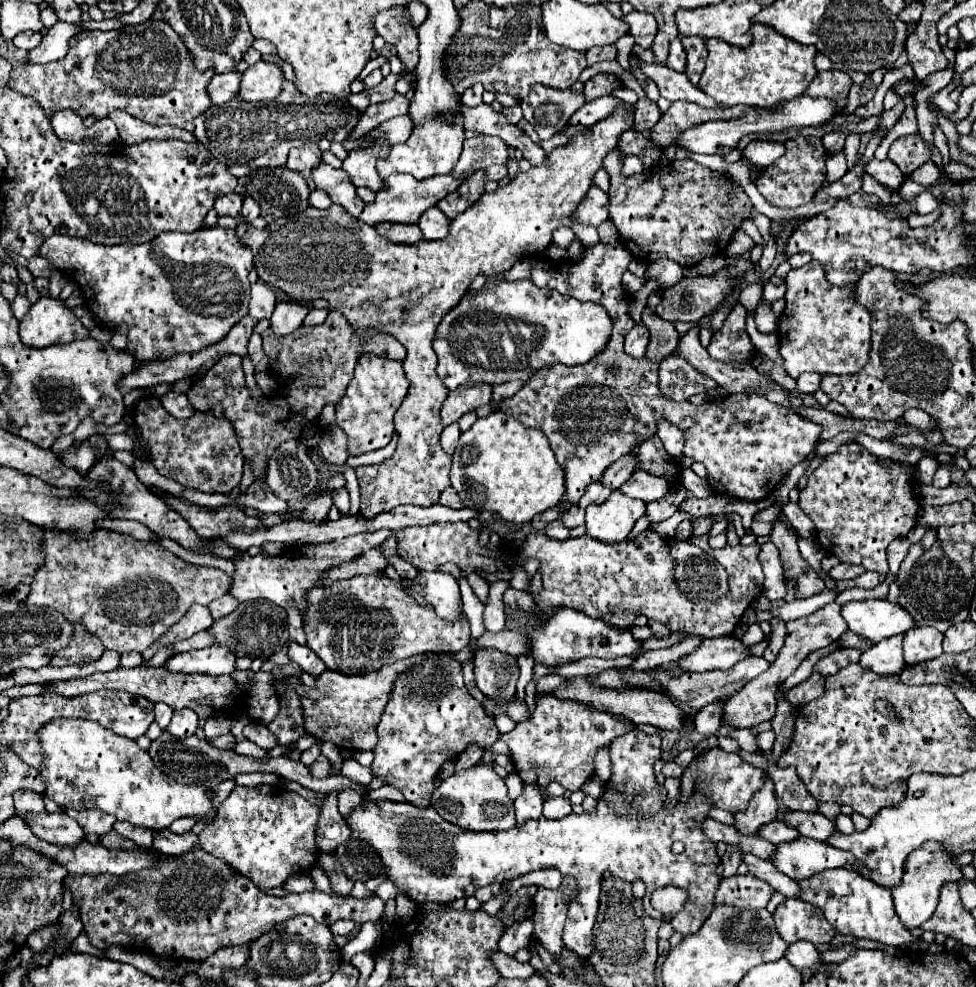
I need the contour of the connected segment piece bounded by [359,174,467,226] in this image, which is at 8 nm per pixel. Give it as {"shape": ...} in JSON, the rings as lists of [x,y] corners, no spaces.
{"shape":[[[391,174],[389,178],[385,178],[383,182],[385,182],[385,186],[383,186],[383,190],[379,190],[377,194],[375,194],[375,200],[371,202],[371,204],[365,204],[365,208],[363,208],[363,212],[361,212],[361,216],[359,216],[359,222],[363,222],[363,224],[367,224],[367,226],[377,226],[379,222],[401,222],[401,224],[417,224],[417,220],[419,220],[419,216],[429,208],[429,206],[435,206],[441,198],[445,198],[447,196],[447,192],[453,192],[463,180],[465,180],[467,176],[463,176],[463,178],[453,178],[451,174],[447,174],[447,176],[435,176],[435,178],[427,178],[427,180],[415,180],[413,176],[409,176],[409,174]]]}

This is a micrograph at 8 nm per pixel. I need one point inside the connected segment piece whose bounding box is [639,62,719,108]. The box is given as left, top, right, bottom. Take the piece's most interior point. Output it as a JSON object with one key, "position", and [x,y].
{"position":[673,85]}

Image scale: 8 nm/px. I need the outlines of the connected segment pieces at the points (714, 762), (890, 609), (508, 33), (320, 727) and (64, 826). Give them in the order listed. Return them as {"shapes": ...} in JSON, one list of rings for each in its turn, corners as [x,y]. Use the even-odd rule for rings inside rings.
{"shapes":[[[[631,730],[621,738],[615,738],[611,742],[611,762],[613,762],[613,774],[611,780],[605,784],[605,792],[599,798],[597,806],[593,812],[583,812],[579,816],[569,814],[561,820],[529,820],[525,826],[511,828],[505,832],[471,832],[463,830],[447,820],[443,820],[433,806],[419,810],[417,806],[411,806],[407,802],[393,802],[393,800],[365,800],[361,806],[353,808],[353,812],[345,818],[347,826],[351,828],[351,838],[365,840],[381,858],[385,866],[387,880],[391,880],[399,890],[403,890],[413,902],[453,902],[457,898],[469,898],[475,894],[477,888],[487,886],[491,882],[503,882],[511,880],[517,876],[523,876],[525,872],[531,870],[545,870],[545,868],[557,868],[561,876],[571,876],[577,882],[577,894],[567,906],[567,922],[565,922],[565,934],[563,942],[569,950],[573,950],[579,956],[589,956],[593,952],[591,946],[591,932],[593,924],[597,918],[597,906],[601,891],[601,880],[603,872],[609,870],[613,876],[621,876],[627,882],[643,880],[647,886],[643,906],[645,912],[653,918],[663,918],[659,916],[657,910],[651,906],[651,892],[659,886],[679,886],[689,890],[689,898],[681,912],[677,912],[677,918],[671,918],[671,926],[675,932],[681,932],[683,936],[693,934],[703,926],[707,916],[713,910],[713,894],[719,886],[719,876],[717,876],[717,850],[715,842],[711,842],[703,830],[701,822],[707,818],[707,812],[713,808],[727,808],[729,812],[743,812],[747,810],[749,800],[753,794],[765,784],[765,772],[759,768],[753,768],[745,760],[741,760],[739,754],[735,752],[725,752],[721,748],[713,748],[701,756],[697,756],[683,772],[681,777],[681,797],[673,814],[665,810],[665,788],[655,782],[653,774],[653,762],[661,758],[661,736],[659,734],[643,734],[641,730]],[[679,840],[685,844],[685,850],[681,854],[671,852],[671,844]]],[[[889,600],[847,602],[843,604],[841,614],[851,632],[871,640],[873,644],[895,634],[905,634],[913,628],[911,614],[903,606],[891,604]]],[[[469,2],[461,10],[461,28],[447,48],[447,76],[457,92],[481,82],[485,90],[505,92],[523,100],[533,84],[567,90],[579,80],[585,67],[585,52],[547,42],[539,6],[517,6],[517,16],[503,16],[503,10],[485,12],[483,2]]],[[[407,658],[403,662],[395,662],[391,666],[383,666],[379,670],[373,670],[371,674],[335,674],[335,670],[325,670],[315,678],[315,688],[297,684],[295,690],[301,698],[303,716],[307,726],[307,732],[313,734],[321,742],[333,742],[343,750],[373,750],[377,742],[377,722],[383,714],[383,708],[391,696],[393,680],[401,670],[407,670],[411,666],[419,666],[425,658]]],[[[65,812],[59,814],[29,814],[25,822],[31,826],[33,834],[43,838],[45,842],[57,844],[57,846],[71,846],[75,848],[79,842],[85,840],[85,832],[81,826],[69,818]]]]}

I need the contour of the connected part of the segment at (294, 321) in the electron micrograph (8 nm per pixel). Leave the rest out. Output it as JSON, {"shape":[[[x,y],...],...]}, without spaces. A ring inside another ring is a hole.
{"shape":[[[277,302],[275,310],[273,310],[273,316],[271,316],[271,330],[279,336],[293,334],[301,326],[307,312],[309,312],[309,308],[305,304]]]}

